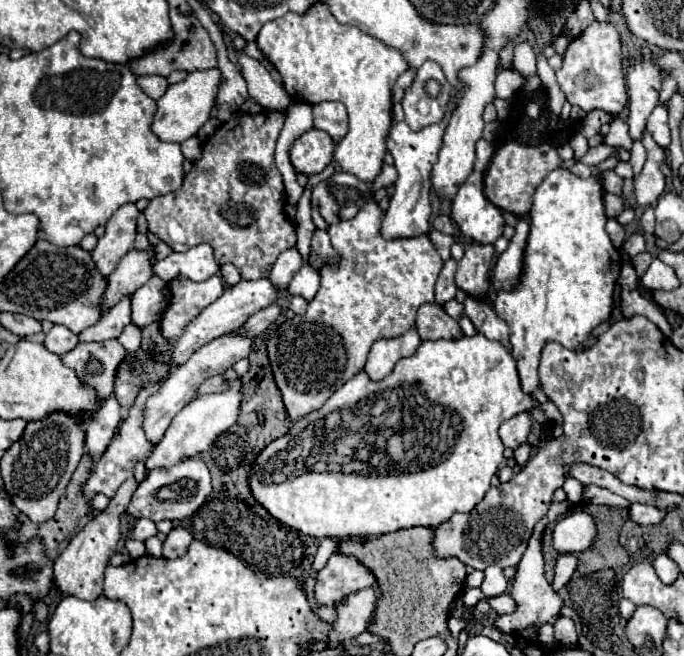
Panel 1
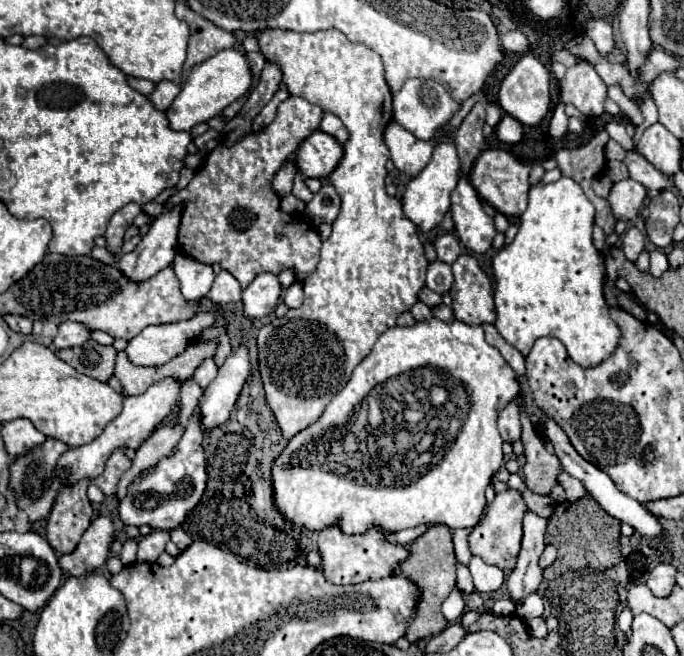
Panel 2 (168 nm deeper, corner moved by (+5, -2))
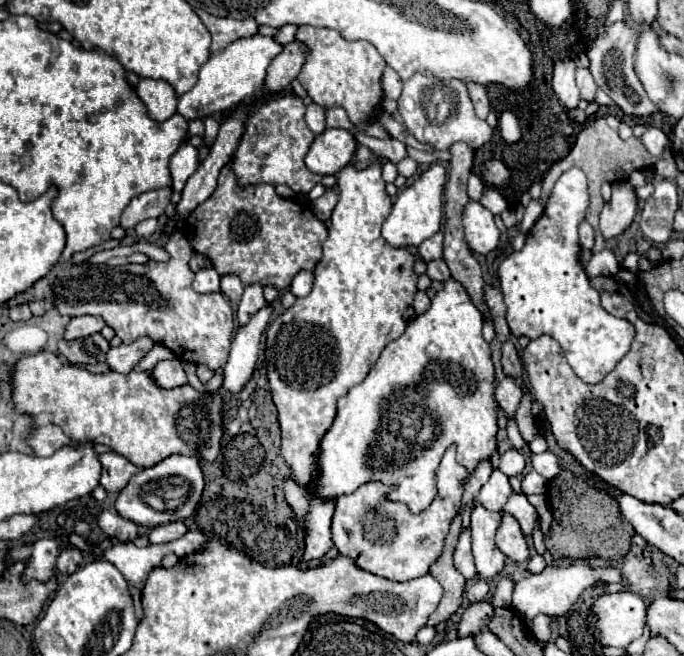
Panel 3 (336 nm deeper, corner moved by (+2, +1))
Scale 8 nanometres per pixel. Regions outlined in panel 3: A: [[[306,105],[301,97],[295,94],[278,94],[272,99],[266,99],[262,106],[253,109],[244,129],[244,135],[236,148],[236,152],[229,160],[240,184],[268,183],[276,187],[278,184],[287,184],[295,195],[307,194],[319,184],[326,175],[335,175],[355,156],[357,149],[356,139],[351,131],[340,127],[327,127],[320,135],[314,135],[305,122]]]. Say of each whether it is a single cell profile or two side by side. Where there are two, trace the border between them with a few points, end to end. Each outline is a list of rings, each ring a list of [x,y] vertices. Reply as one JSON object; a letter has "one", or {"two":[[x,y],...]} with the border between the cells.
{"A":{"two":[[315,135],[303,159],[304,164],[311,171],[323,176]]}}

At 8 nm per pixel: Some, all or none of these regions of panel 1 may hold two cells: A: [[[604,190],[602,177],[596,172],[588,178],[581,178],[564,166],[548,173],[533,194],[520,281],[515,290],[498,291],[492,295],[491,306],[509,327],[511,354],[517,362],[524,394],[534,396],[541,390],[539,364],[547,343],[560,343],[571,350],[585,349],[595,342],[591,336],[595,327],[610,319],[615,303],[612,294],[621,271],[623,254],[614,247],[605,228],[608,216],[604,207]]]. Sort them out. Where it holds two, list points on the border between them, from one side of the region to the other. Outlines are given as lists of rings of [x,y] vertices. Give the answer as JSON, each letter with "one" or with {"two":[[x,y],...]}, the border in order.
{"A":"one"}

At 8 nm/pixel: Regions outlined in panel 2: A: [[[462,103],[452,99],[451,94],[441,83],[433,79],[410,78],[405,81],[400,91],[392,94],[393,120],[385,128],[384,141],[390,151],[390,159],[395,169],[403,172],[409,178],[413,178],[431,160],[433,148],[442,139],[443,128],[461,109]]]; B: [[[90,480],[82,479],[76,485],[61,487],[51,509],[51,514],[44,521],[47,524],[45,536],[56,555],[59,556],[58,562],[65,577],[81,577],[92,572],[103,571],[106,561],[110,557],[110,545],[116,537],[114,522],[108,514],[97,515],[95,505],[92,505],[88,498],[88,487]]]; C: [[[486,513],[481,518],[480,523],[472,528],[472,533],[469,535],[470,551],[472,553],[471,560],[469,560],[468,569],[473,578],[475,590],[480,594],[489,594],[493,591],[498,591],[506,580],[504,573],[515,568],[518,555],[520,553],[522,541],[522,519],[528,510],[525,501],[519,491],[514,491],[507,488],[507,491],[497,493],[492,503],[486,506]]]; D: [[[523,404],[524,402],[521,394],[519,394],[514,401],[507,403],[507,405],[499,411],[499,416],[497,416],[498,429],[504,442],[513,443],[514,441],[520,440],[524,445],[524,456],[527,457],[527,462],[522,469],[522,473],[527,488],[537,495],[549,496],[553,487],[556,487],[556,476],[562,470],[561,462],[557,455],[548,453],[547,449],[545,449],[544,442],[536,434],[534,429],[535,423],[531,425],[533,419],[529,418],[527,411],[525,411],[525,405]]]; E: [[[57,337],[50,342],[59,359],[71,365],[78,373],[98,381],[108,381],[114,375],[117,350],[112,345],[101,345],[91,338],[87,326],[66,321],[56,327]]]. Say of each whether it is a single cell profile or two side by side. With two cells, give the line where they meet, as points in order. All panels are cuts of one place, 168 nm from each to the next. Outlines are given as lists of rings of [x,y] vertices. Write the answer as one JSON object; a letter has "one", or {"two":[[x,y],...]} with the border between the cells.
{"A":{"two":[[393,120],[423,140],[433,138],[438,131],[442,131]]},"B":{"two":[[97,515],[82,532],[76,546],[70,552],[59,557]]},"C":{"two":[[472,555],[476,554],[485,562],[495,564],[504,572]]},"D":{"two":[[514,401],[519,407],[520,439]]},"E":{"two":[[90,338],[76,346],[63,347],[55,351]]}}

